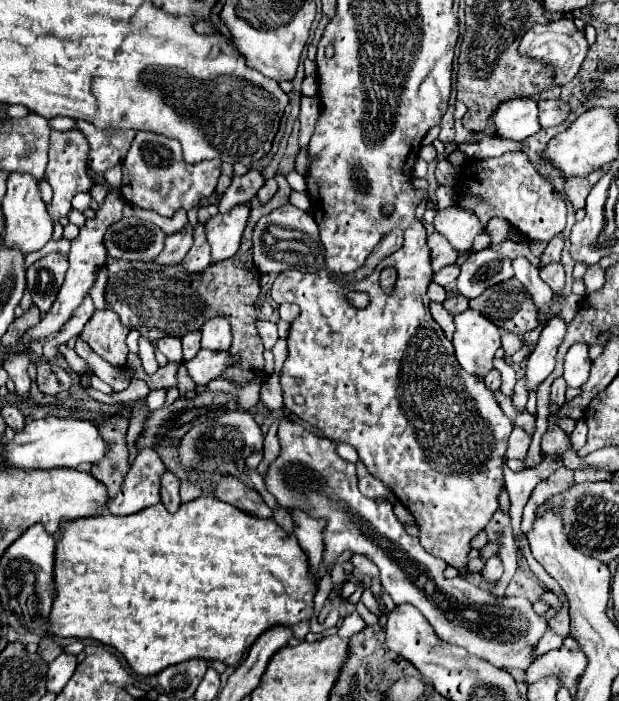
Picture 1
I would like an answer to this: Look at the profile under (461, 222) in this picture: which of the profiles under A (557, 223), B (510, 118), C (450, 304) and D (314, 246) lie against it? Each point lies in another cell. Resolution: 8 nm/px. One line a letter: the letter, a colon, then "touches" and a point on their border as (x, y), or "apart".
A: touches (473, 213)
B: apart
C: apart
D: apart

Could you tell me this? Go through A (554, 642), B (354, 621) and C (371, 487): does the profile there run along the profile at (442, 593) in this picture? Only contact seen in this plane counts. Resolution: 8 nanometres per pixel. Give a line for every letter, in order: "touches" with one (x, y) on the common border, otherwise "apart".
A: touches (537, 643)
B: apart
C: touches (358, 485)

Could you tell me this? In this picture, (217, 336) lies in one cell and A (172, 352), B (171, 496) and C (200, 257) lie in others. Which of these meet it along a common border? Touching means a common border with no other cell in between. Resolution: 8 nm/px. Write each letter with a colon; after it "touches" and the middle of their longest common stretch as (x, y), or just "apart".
A: apart
B: apart
C: apart

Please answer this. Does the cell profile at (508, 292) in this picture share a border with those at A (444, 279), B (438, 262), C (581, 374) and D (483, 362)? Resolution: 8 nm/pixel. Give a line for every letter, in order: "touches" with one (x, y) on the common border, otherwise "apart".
A: apart
B: apart
C: apart
D: touches (486, 317)

